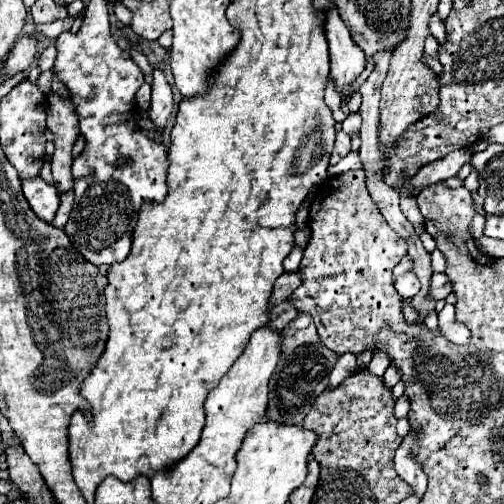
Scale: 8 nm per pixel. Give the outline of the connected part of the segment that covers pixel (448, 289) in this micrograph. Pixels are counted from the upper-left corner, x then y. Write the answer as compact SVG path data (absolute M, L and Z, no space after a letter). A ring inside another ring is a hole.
M434 273L430 279L430 299L446 299L452 293L452 283L446 273Z

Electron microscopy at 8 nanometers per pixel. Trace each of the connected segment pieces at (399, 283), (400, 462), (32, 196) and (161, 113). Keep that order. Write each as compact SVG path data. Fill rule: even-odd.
M406 273L406 275L400 275L400 277L394 281L394 287L396 287L396 291L398 291L404 299L412 299L412 297L420 291L420 281L416 279L416 275Z
M408 433L404 437L404 443L398 447L396 457L394 457L394 467L396 473L400 475L402 481L406 481L416 497L422 497L426 491L426 475L420 469L420 465L416 465L416 461L412 459L412 447L416 445L416 433Z
M36 177L30 181L22 181L22 191L24 191L24 197L28 199L32 211L46 223L52 223L52 219L60 207L58 189L48 185L42 177Z
M154 69L154 83L152 83L152 103L148 109L148 115L152 119L152 123L156 125L158 133L164 131L166 121L172 113L172 91L170 85L164 77L164 73L160 69Z

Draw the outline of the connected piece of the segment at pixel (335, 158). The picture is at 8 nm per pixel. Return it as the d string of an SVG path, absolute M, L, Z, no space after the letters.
M338 131L336 145L334 145L334 151L332 151L332 157L330 157L330 165L336 165L348 153L350 153L350 135L344 133L344 131Z

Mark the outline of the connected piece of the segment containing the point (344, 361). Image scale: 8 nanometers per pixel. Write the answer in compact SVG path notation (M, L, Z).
M352 353L342 355L342 357L336 361L336 365L334 365L332 373L330 373L330 383L328 383L328 387L330 387L330 389L338 387L338 385L340 385L346 377L350 377L354 371L356 371L356 355L352 355Z

